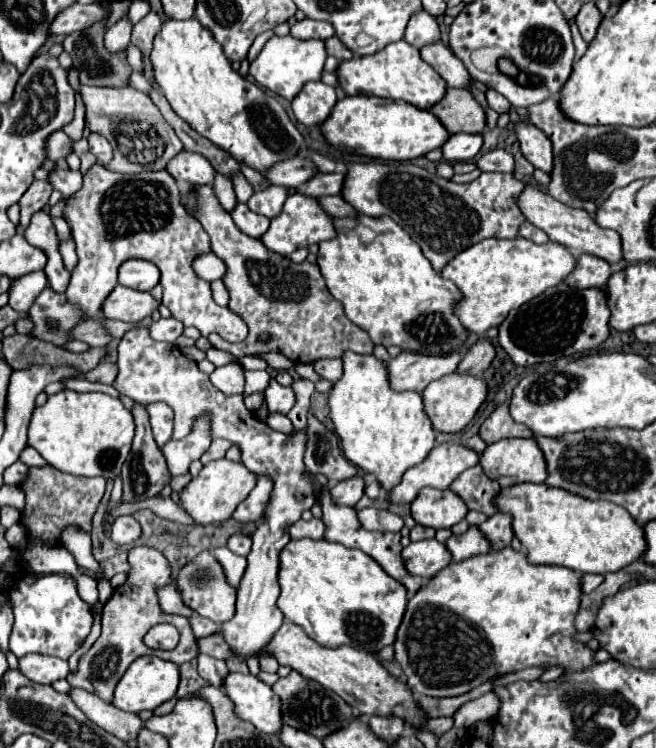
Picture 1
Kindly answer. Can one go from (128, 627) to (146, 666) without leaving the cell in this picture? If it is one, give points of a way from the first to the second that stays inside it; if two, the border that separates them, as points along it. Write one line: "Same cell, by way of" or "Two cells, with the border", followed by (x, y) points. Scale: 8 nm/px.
Two cells, with the border (111, 703), (118, 682), (134, 660), (142, 656), (152, 655), (179, 665)

